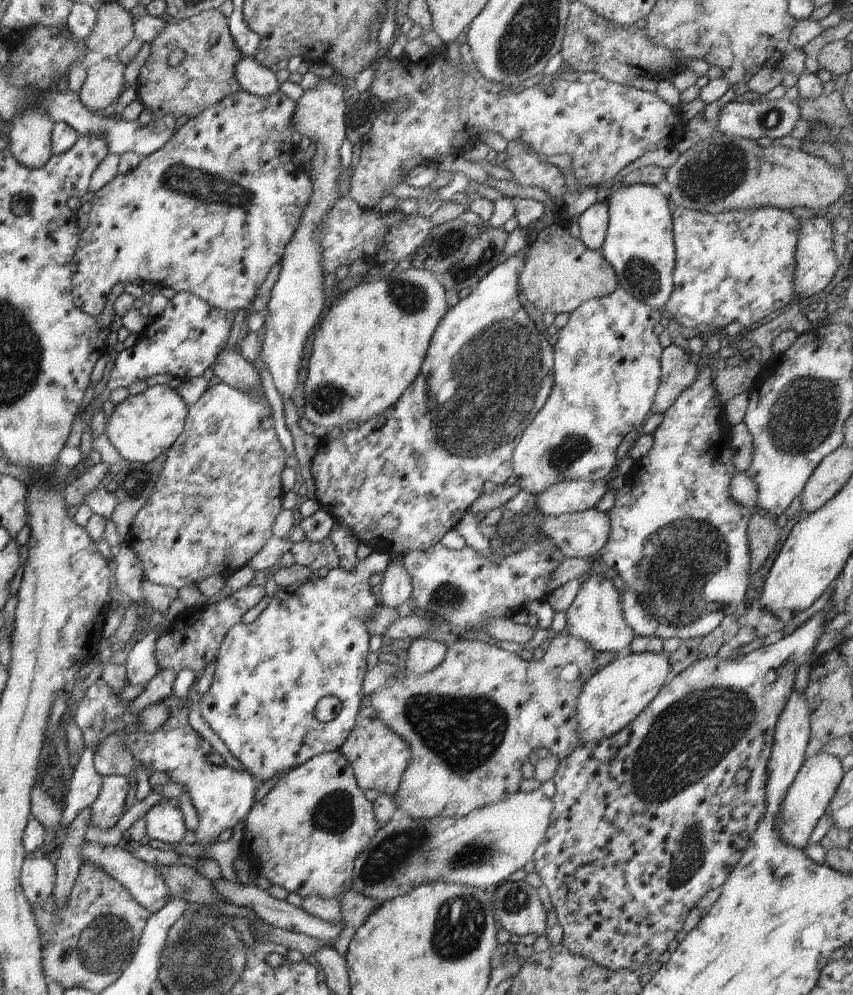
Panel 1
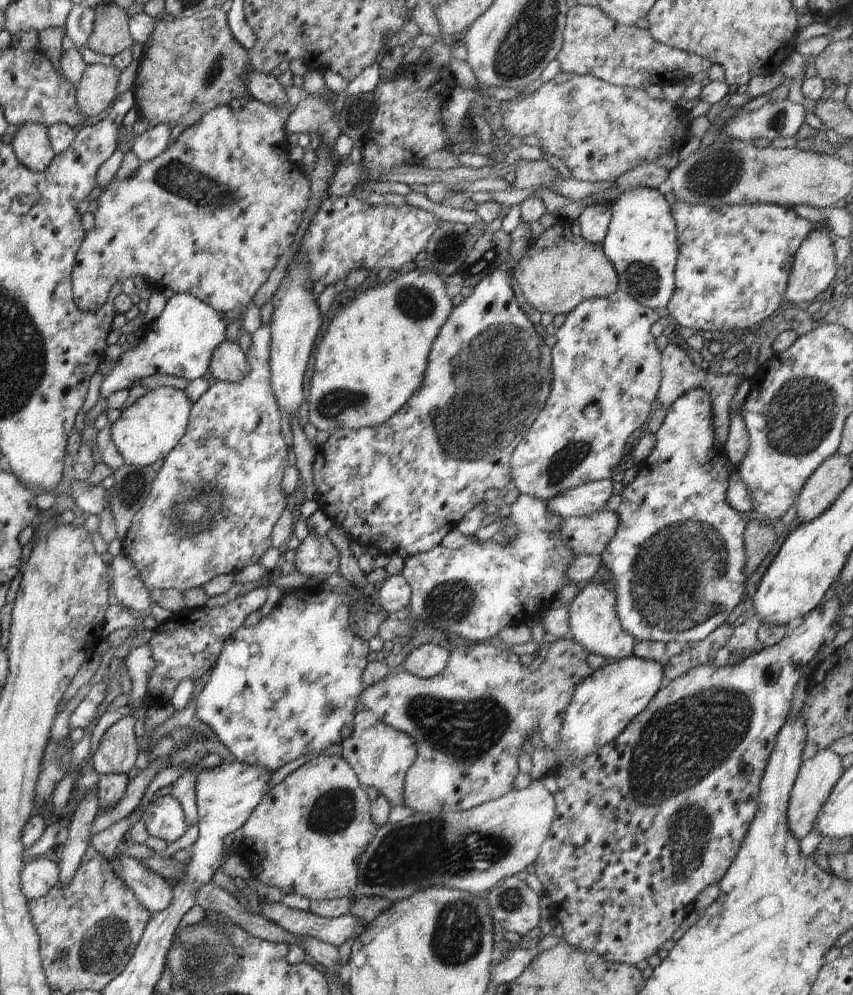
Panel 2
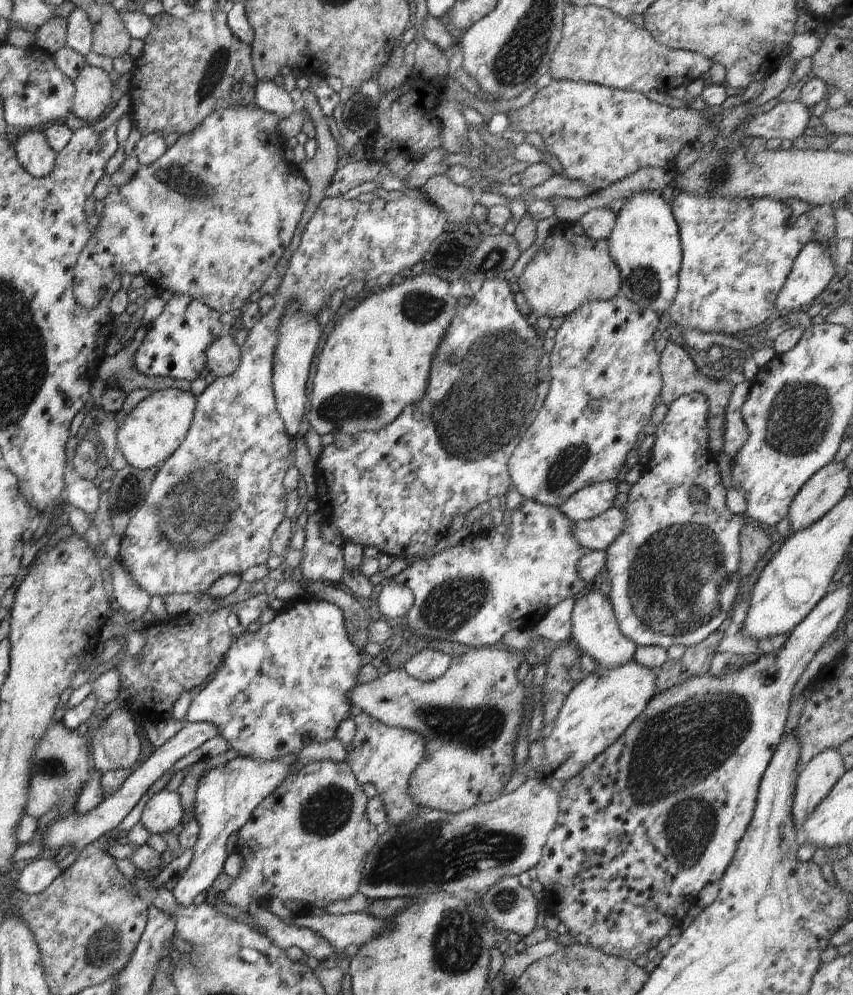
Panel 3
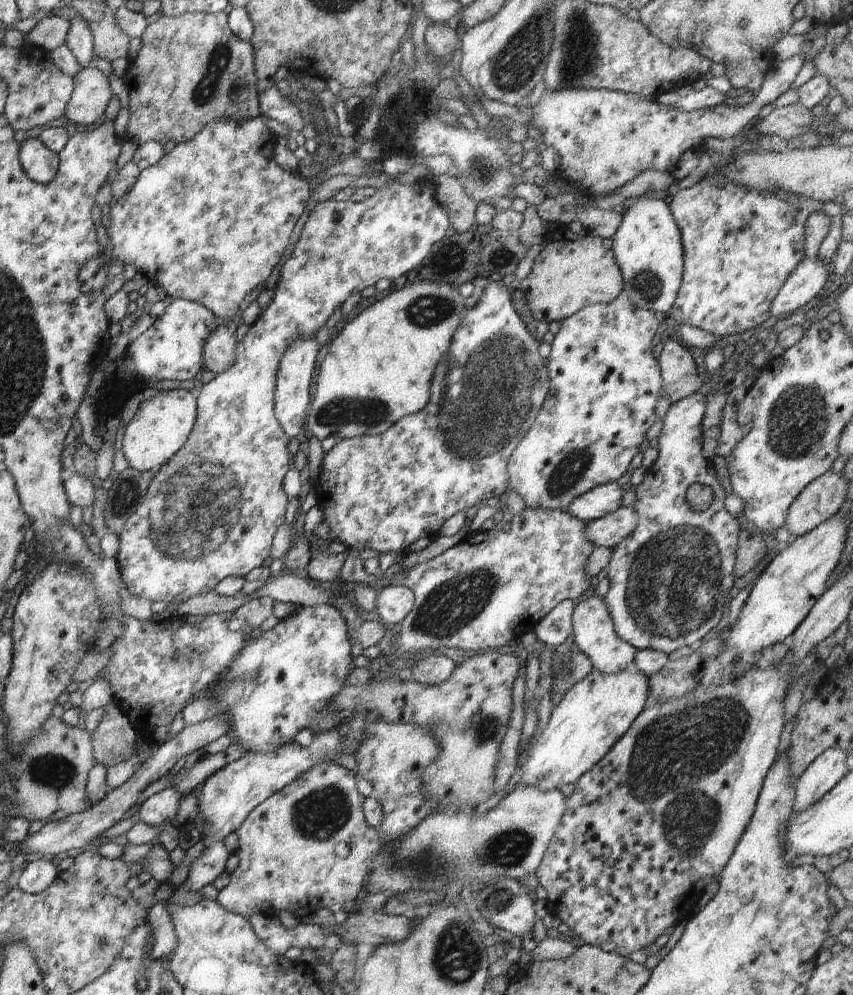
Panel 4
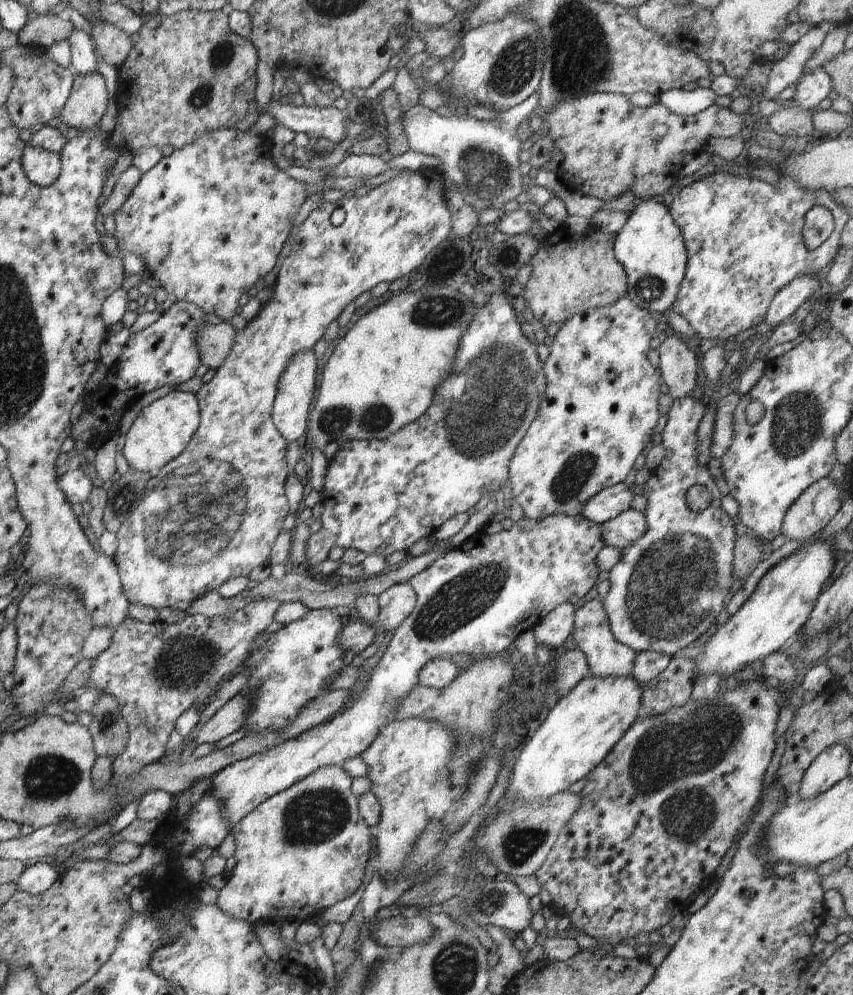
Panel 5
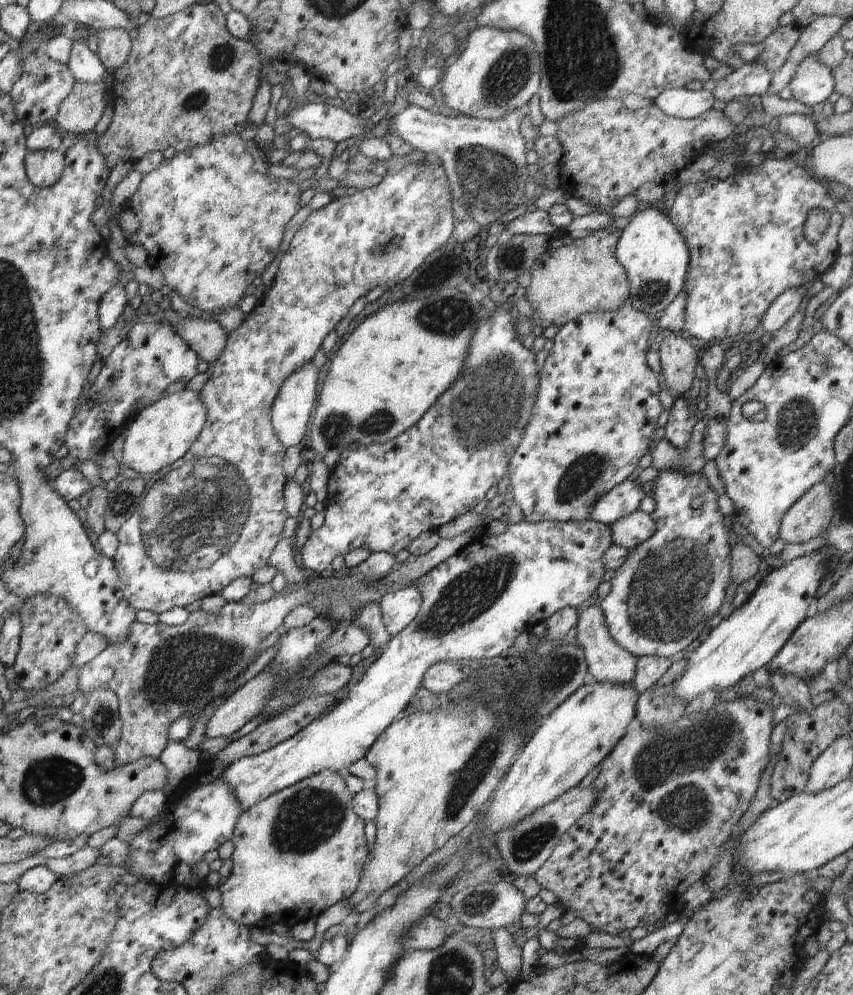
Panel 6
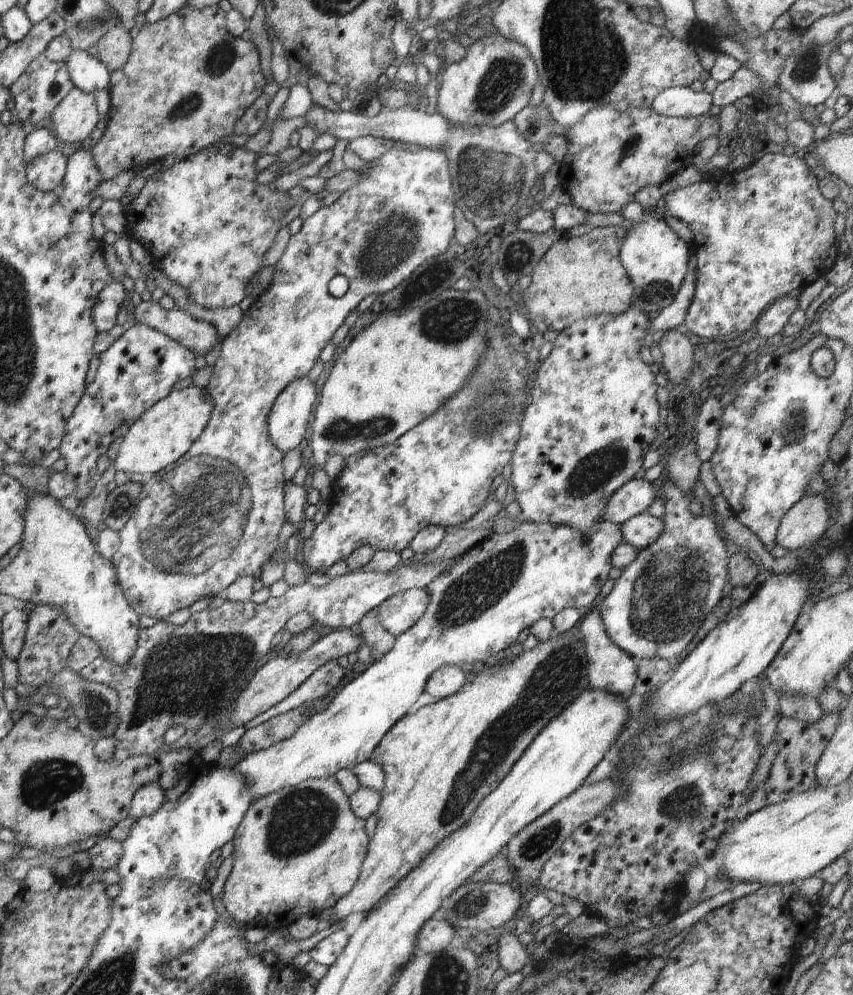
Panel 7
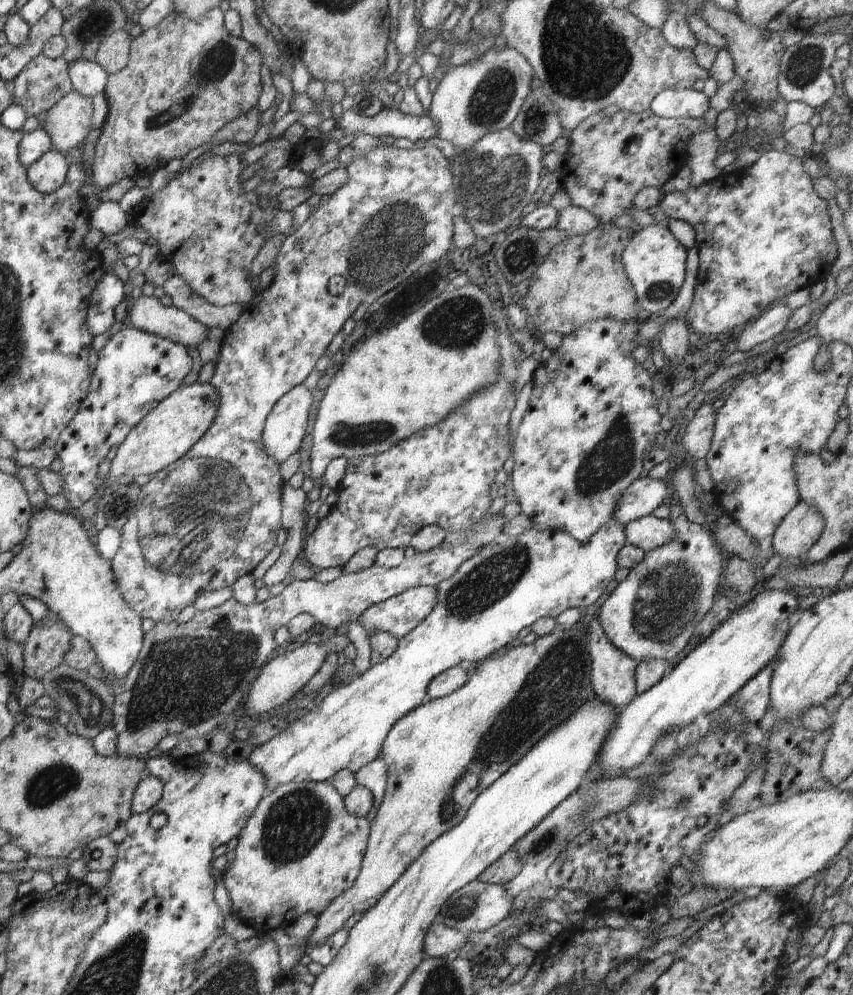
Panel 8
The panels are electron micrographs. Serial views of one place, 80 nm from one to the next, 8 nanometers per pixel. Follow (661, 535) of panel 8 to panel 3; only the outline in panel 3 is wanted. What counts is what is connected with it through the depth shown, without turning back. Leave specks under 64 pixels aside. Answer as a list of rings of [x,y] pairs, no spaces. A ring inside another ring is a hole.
[[[610,507],[591,519],[573,521],[572,536],[576,542],[591,551],[604,551],[622,534],[627,516],[622,509]]]

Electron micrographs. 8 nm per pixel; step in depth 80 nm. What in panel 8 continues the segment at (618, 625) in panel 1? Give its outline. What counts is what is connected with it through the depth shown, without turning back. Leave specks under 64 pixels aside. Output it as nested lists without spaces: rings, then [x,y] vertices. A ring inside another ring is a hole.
[[[598,619],[589,623],[588,634],[590,634],[588,654],[591,660],[591,684],[594,694],[600,700],[620,710],[638,695],[635,683],[637,662],[607,639]]]

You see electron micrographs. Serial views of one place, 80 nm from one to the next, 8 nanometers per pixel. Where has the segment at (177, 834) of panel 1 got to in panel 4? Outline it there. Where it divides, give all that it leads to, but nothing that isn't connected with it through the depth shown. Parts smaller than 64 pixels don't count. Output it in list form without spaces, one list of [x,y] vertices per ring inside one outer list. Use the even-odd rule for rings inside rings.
[[[168,787],[149,797],[141,804],[139,820],[153,827],[164,828],[167,823],[176,823],[178,804],[184,796]]]

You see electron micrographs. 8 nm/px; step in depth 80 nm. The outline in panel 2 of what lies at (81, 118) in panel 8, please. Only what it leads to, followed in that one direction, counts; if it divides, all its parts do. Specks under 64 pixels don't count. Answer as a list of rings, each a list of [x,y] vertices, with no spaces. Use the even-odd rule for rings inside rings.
[[[86,65],[81,81],[75,87],[77,105],[83,116],[96,116],[116,100],[120,71],[114,65]]]

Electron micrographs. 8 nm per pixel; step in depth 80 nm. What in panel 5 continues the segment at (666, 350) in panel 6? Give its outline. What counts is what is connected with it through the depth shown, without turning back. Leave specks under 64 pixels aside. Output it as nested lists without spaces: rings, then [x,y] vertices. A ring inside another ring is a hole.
[[[664,335],[659,346],[659,369],[662,383],[668,387],[673,400],[692,394],[696,385],[698,362],[696,354],[679,335]]]

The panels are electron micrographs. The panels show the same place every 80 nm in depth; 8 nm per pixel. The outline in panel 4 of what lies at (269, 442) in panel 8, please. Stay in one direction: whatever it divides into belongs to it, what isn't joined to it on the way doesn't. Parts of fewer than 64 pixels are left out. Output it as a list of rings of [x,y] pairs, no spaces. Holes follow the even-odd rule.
[[[314,335],[295,338],[291,345],[287,346],[278,365],[274,395],[275,415],[284,432],[292,440],[302,440],[302,432],[306,430],[306,418],[310,406],[310,380],[314,376],[316,355],[320,348]]]

